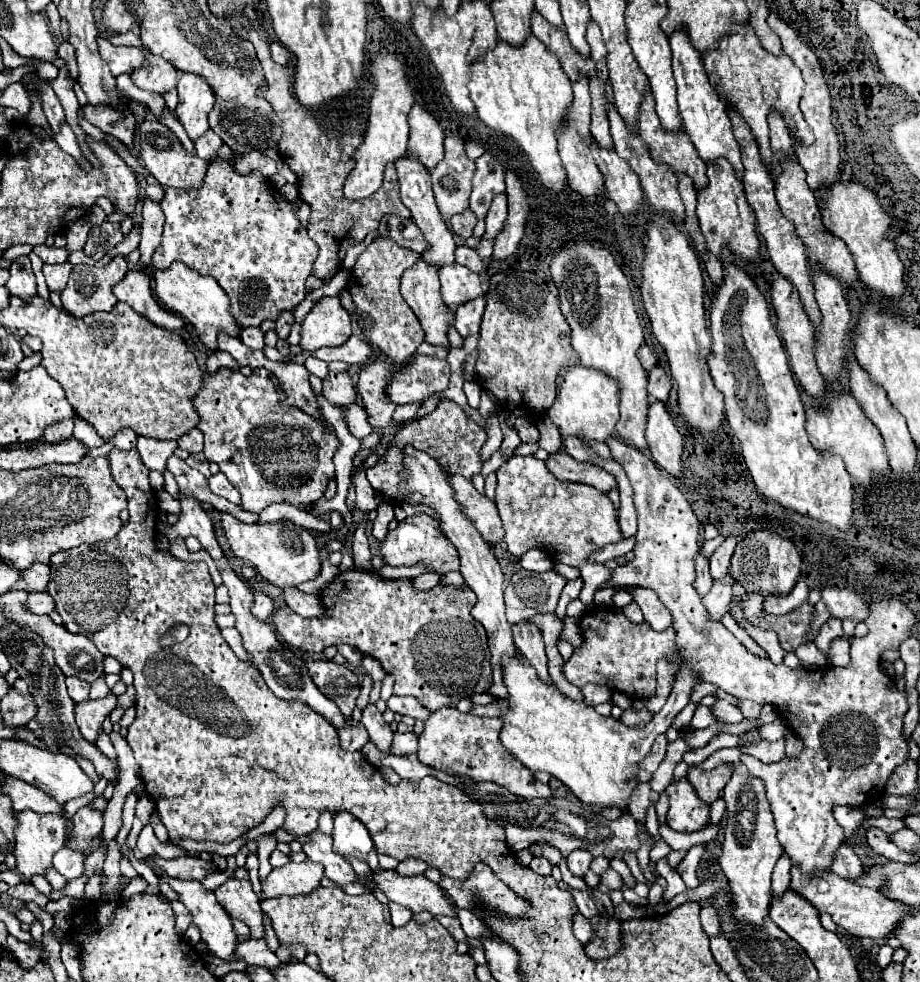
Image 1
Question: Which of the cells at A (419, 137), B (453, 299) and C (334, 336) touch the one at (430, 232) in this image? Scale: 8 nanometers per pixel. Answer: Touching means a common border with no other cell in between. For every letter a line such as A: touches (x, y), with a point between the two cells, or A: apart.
A: touches (418, 161)
B: touches (446, 264)
C: apart

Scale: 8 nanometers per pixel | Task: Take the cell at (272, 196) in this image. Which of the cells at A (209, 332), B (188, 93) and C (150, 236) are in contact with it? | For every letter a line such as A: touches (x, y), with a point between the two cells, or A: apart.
A: touches (216, 282)
B: apart
C: touches (161, 234)

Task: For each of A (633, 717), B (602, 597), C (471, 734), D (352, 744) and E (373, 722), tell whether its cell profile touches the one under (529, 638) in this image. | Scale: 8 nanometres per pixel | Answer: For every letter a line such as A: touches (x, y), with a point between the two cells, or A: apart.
A: apart
B: apart
C: apart
D: apart
E: apart

